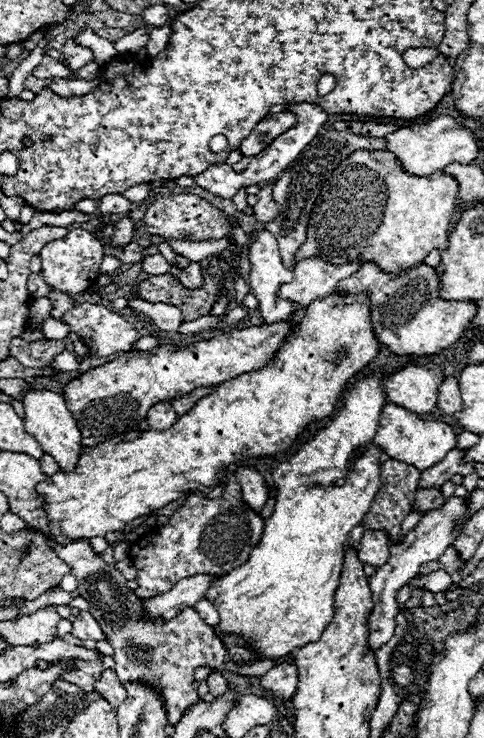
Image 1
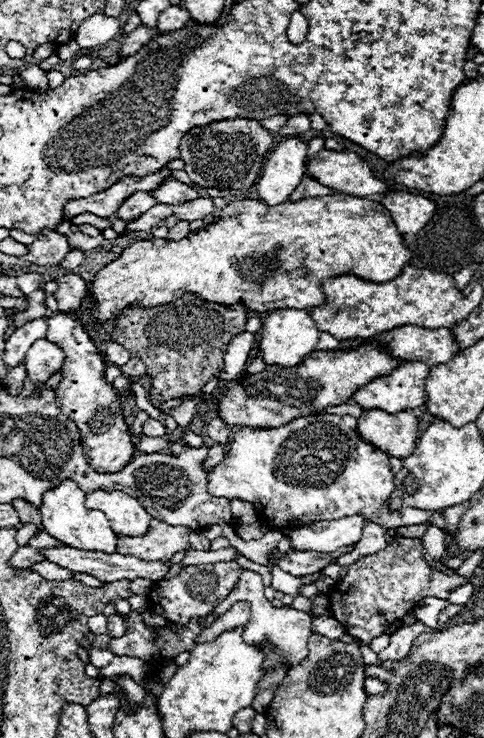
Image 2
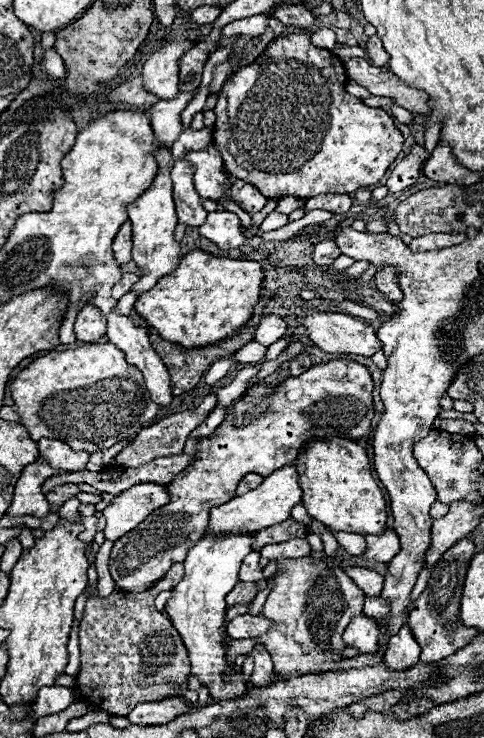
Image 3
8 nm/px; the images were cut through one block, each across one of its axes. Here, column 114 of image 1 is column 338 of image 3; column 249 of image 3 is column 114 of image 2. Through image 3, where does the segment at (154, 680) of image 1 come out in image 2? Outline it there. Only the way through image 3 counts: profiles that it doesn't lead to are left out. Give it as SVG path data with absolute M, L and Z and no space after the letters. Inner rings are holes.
M130 612L124 618L128 620L128 632L122 638L112 638L108 648L118 656L136 656L142 660L172 660L176 654L192 650L196 636L206 628L194 618L176 634L170 630L170 624L164 628L146 626L138 612Z

